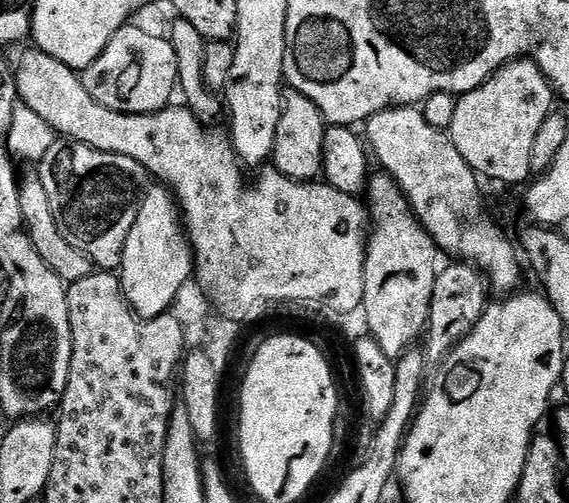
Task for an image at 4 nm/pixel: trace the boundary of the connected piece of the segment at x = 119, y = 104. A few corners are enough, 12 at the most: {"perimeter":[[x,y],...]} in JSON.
{"perimeter":[[135,24],[84,72],[104,108],[155,114],[179,89],[169,37]]}

